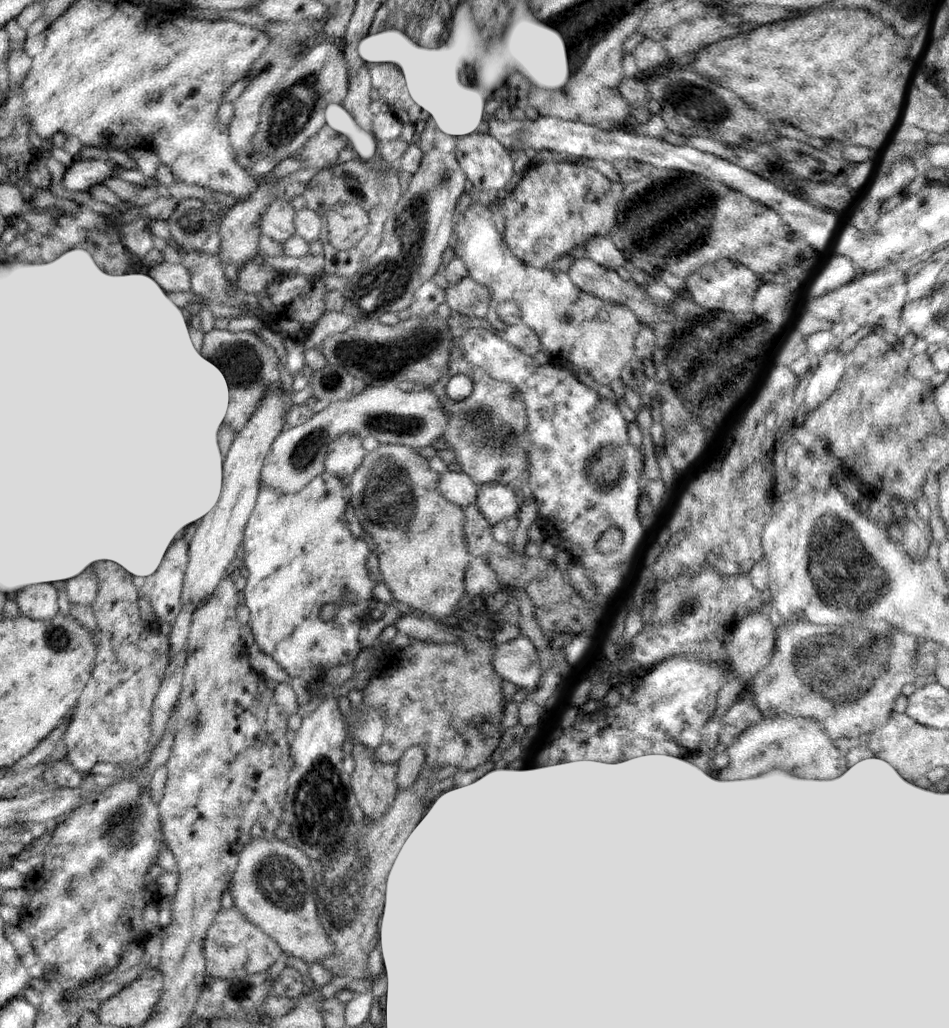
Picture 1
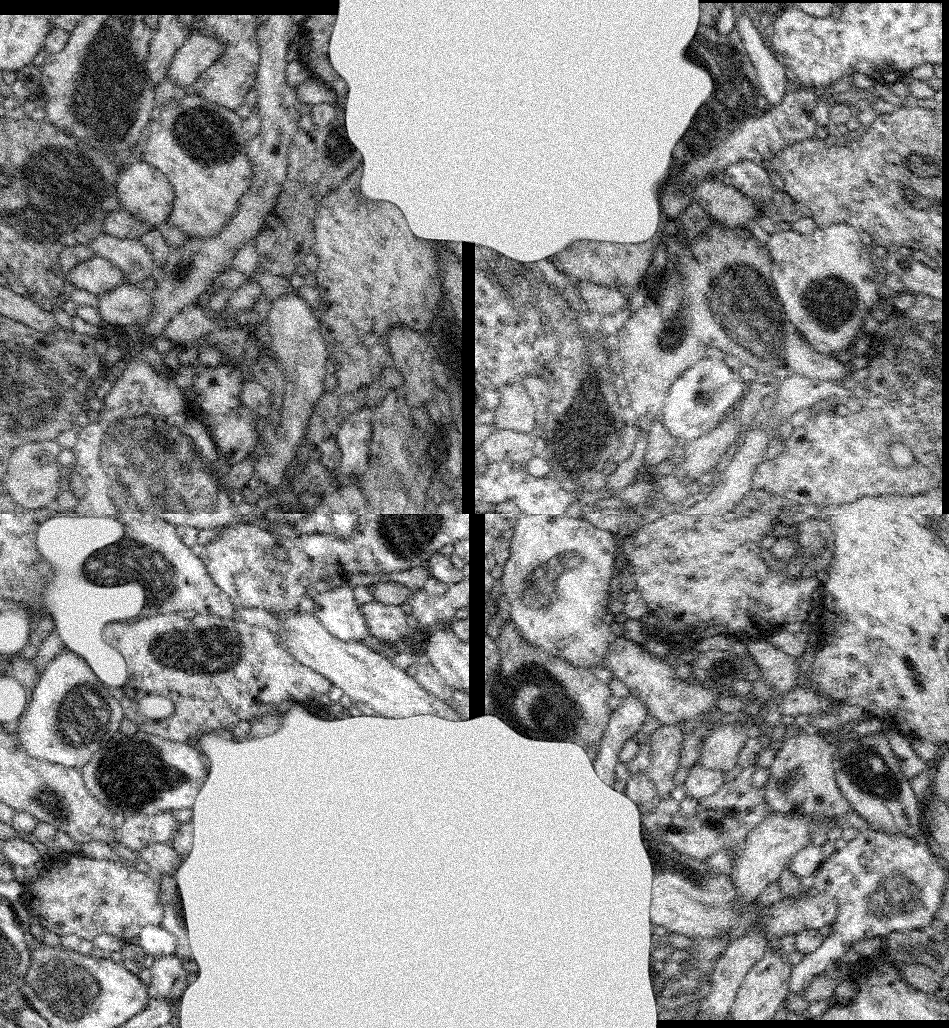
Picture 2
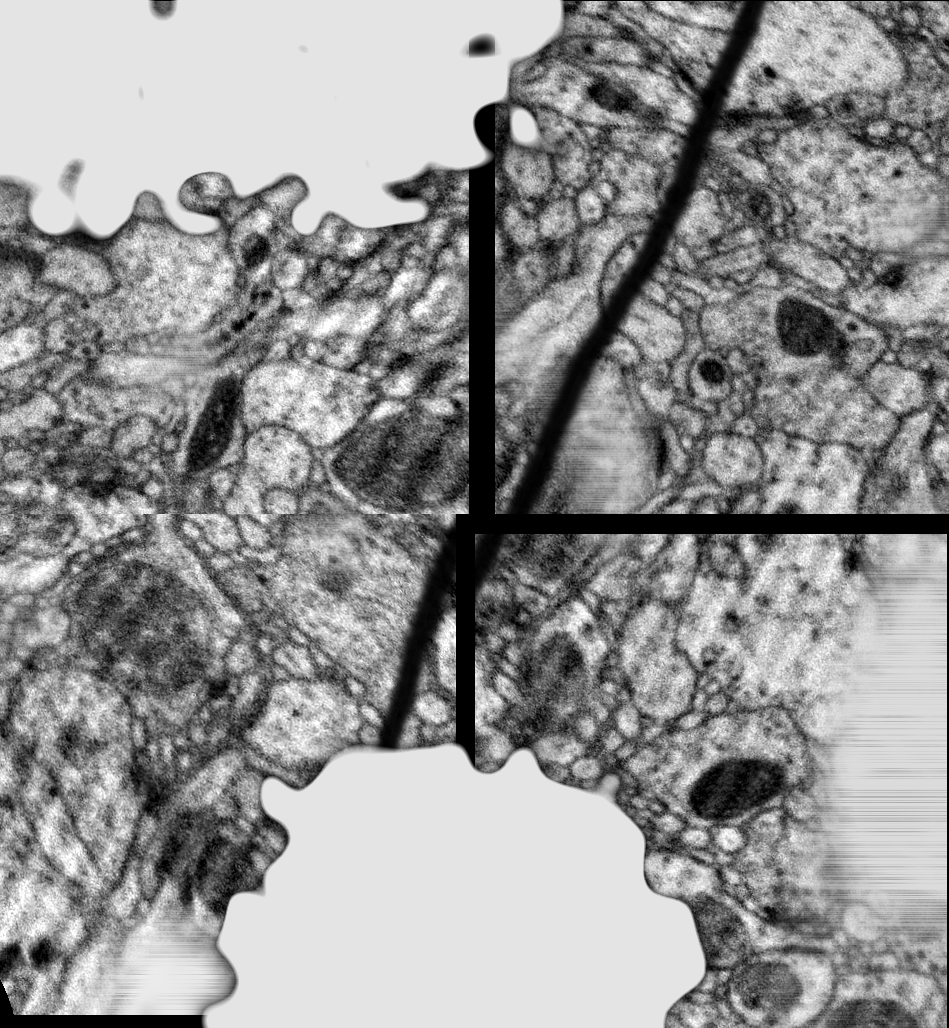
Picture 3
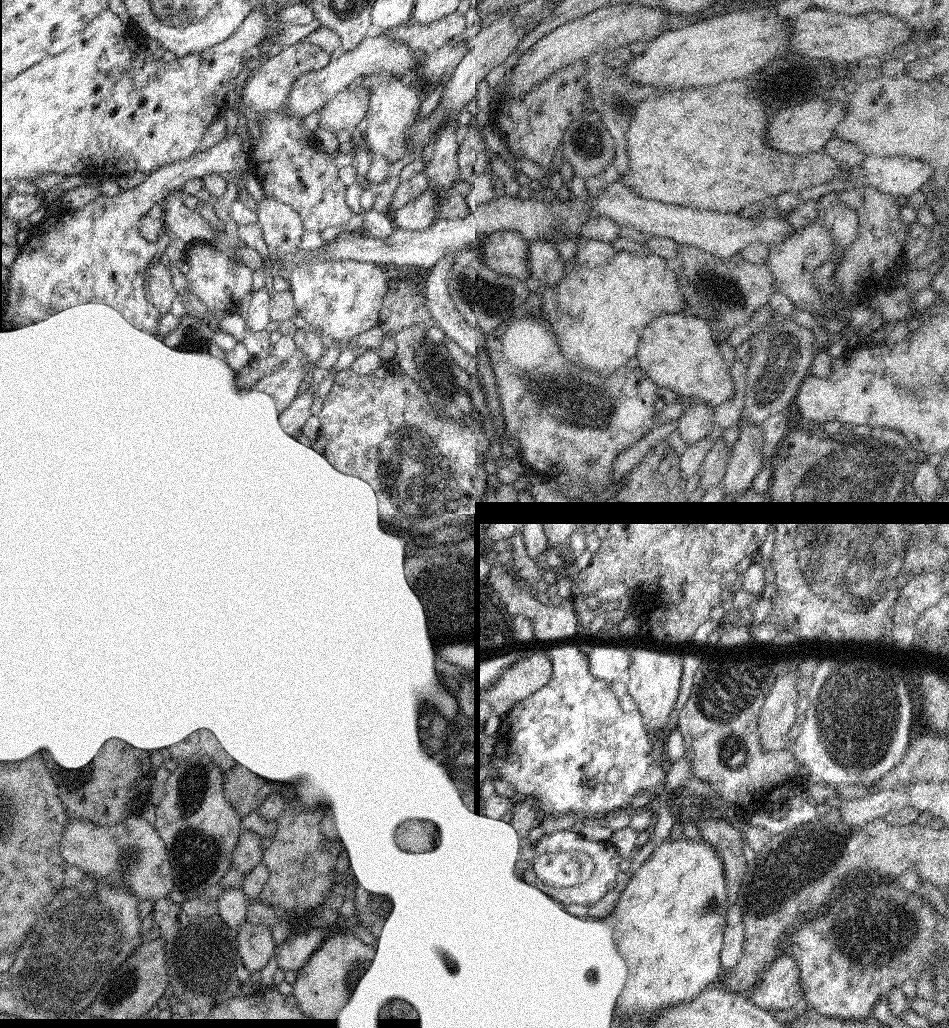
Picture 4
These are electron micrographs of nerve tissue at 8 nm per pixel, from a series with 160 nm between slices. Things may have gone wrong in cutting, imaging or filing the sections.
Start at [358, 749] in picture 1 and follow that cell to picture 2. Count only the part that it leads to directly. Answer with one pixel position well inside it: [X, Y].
[137, 833]

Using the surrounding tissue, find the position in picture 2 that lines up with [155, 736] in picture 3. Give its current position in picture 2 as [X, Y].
[851, 395]

